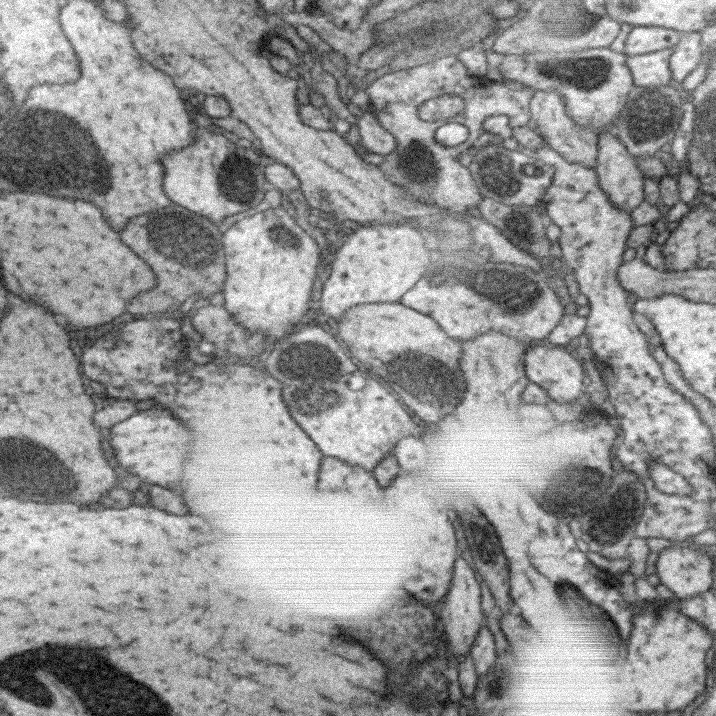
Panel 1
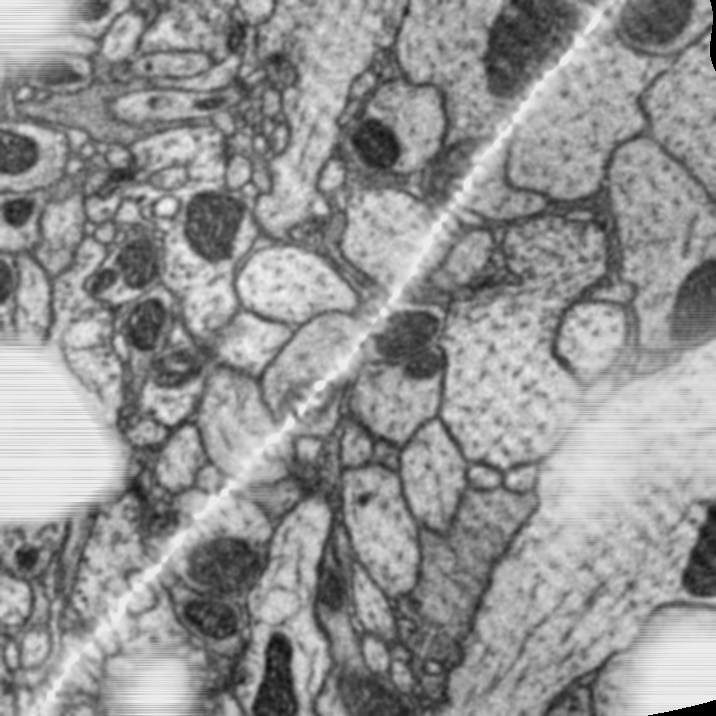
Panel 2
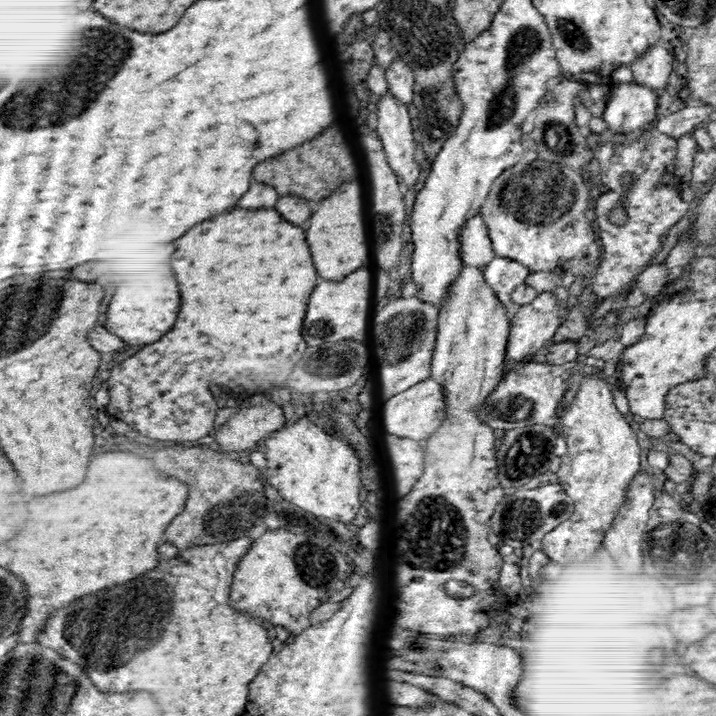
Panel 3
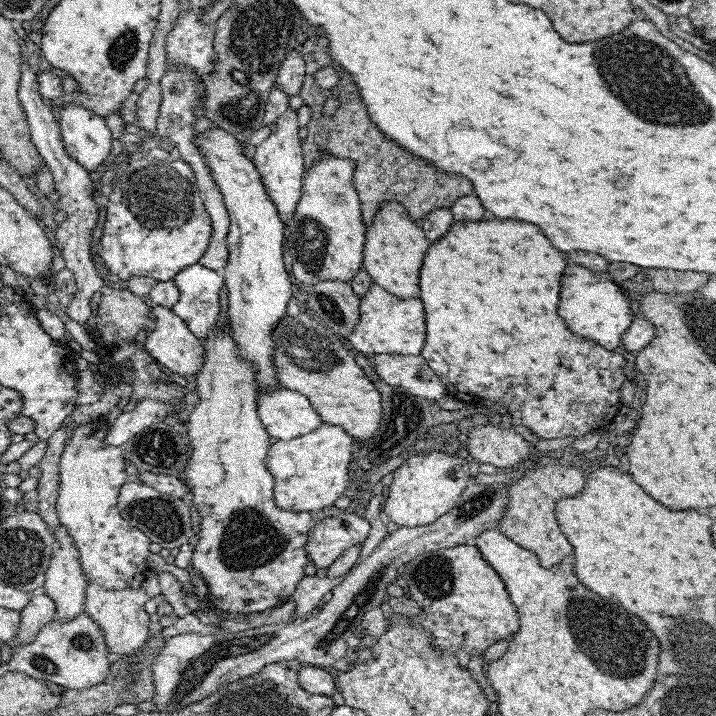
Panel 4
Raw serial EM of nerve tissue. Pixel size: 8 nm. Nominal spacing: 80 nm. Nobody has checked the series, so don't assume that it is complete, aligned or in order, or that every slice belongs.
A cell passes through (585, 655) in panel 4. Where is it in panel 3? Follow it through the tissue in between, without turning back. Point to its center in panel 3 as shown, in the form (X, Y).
(170, 636)

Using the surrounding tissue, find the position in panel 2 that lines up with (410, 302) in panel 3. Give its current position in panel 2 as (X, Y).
(310, 425)

